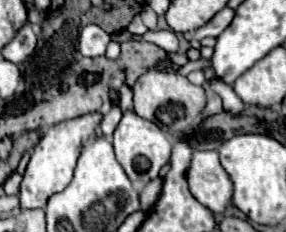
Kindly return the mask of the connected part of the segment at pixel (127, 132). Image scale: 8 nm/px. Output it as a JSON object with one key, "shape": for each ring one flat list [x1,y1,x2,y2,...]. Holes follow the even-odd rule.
{"shape":[[124,112,116,132,114,132,114,152,116,152,116,158,118,162,122,164,122,168,126,170,128,178,132,180,132,184,140,190,146,182,158,178,160,174,160,168,168,164,168,158,170,158,170,150,172,150,172,144,168,142,168,138,162,134,162,130,154,124,154,122,148,122,140,116,136,116,134,112],[138,156,146,156,148,162,150,162,150,168,146,172,140,172,134,168,134,158]]}

